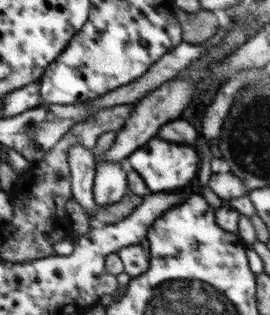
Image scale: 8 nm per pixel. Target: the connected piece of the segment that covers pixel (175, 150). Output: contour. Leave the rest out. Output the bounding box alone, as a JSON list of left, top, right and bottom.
[129,140,199,193]

